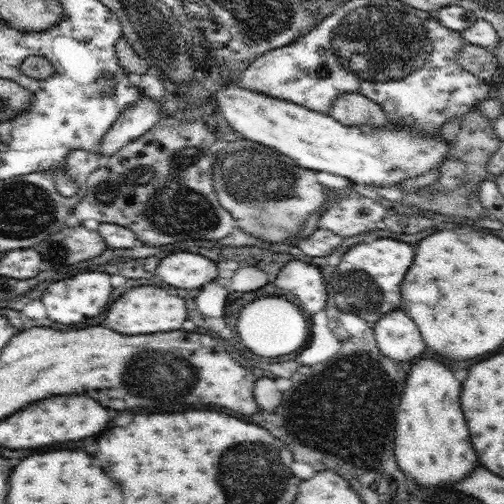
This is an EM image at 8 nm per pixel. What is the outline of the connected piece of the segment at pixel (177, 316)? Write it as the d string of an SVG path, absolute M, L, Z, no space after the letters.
M140 286L130 290L110 306L106 326L122 334L152 334L152 332L180 330L186 318L188 318L188 310L184 298L172 296L158 286Z

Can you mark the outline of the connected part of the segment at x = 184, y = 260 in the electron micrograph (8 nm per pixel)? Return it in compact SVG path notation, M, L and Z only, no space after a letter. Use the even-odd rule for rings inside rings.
M176 252L160 260L156 274L170 286L194 290L216 278L216 264L200 254Z

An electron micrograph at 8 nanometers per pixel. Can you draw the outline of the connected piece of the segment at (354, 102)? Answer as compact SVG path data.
M345 92L334 99L329 115L345 125L361 125L380 128L386 123L383 108L367 96L357 92Z

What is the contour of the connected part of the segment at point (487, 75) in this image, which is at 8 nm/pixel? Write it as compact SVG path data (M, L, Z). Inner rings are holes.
M465 42L457 54L457 63L476 78L492 84L500 68L493 50Z

